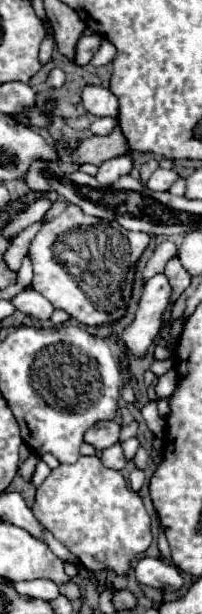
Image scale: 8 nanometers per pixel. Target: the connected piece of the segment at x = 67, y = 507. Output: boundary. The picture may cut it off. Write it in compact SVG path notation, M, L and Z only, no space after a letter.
M82 455L72 465L52 469L36 491L32 513L92 571L108 569L116 575L128 575L132 559L152 543L150 515L142 497L126 485L120 471L104 467L96 455Z

